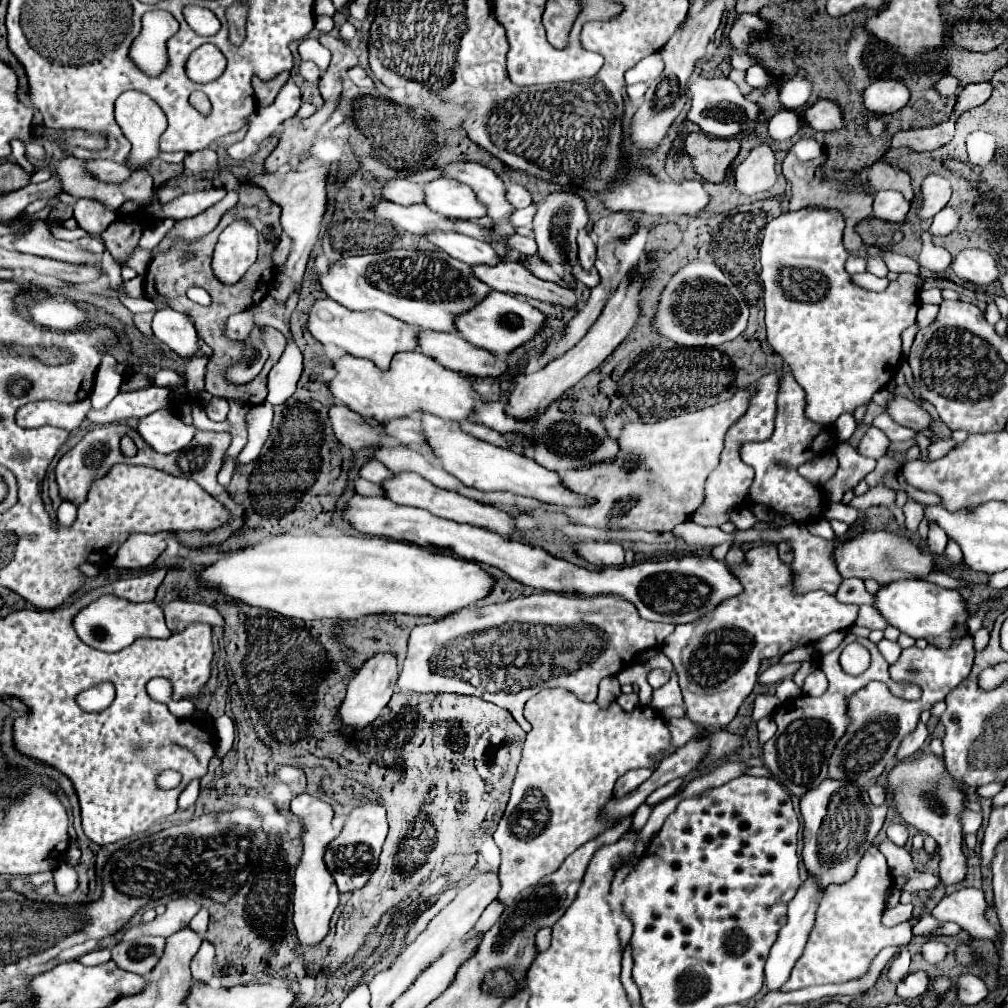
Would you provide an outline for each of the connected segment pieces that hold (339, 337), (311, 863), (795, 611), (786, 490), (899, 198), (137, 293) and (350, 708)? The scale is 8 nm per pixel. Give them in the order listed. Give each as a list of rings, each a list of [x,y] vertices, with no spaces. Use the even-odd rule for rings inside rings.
[[[319,299],[313,303],[307,327],[311,335],[321,343],[333,343],[353,357],[371,359],[381,369],[389,367],[389,361],[395,353],[417,349],[421,333],[421,329],[407,325],[383,311],[349,311],[333,299]]]
[[[307,793],[295,797],[291,801],[291,813],[295,813],[303,821],[303,855],[299,859],[297,871],[295,871],[295,915],[293,915],[293,925],[297,931],[297,939],[301,945],[319,945],[325,935],[329,933],[329,921],[331,915],[335,913],[339,905],[339,891],[337,885],[333,883],[333,877],[329,875],[325,863],[323,863],[323,853],[327,843],[333,841],[335,831],[333,831],[333,809],[329,803],[323,803]]]
[[[763,543],[747,551],[749,565],[731,567],[745,587],[745,591],[725,603],[721,603],[715,611],[701,617],[701,621],[693,621],[687,625],[677,625],[675,631],[665,639],[661,649],[673,661],[673,667],[679,675],[679,685],[683,691],[687,717],[699,725],[713,725],[723,729],[735,715],[743,699],[753,691],[757,683],[757,669],[763,659],[781,657],[797,647],[815,643],[817,639],[833,633],[849,629],[859,613],[857,605],[839,603],[837,597],[827,591],[809,591],[795,593],[793,589],[793,571],[787,563],[783,563],[777,555],[777,547],[773,543]]]
[[[791,373],[783,375],[779,381],[779,395],[777,395],[777,419],[775,419],[774,433],[765,442],[746,442],[740,449],[742,460],[753,467],[755,476],[753,485],[745,497],[745,503],[765,505],[767,509],[787,513],[797,523],[809,525],[817,521],[817,513],[825,509],[823,491],[821,487],[809,483],[805,477],[797,473],[797,467],[811,461],[823,451],[827,451],[827,443],[831,439],[831,431],[811,419],[805,417],[805,391],[795,381]]]
[[[881,191],[879,195],[875,195],[873,201],[873,215],[889,223],[903,223],[909,209],[911,203],[899,191]]]
[[[137,275],[131,281],[125,281],[123,287],[125,287],[127,295],[131,295],[131,297],[143,297],[143,275]]]
[[[377,653],[371,659],[367,659],[363,663],[363,667],[357,671],[357,675],[349,681],[347,697],[345,697],[341,711],[339,711],[341,721],[351,729],[367,727],[373,719],[377,719],[381,709],[389,703],[389,699],[395,691],[395,685],[397,685],[397,677],[399,677],[399,665],[397,665],[395,653]]]

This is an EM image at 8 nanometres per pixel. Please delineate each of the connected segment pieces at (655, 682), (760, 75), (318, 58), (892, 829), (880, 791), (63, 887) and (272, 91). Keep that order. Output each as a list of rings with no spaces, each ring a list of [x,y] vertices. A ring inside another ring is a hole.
[[[653,669],[653,671],[649,671],[647,681],[649,681],[649,685],[653,689],[659,689],[661,685],[665,685],[669,681],[669,673],[667,671],[661,671],[661,669]]]
[[[755,65],[751,69],[747,69],[747,83],[751,87],[763,87],[763,85],[769,85],[771,83],[771,73],[767,69],[763,69],[761,65]]]
[[[317,39],[301,41],[299,55],[303,61],[313,61],[321,71],[325,71],[329,66],[329,51]]]
[[[893,823],[893,825],[887,827],[887,837],[893,839],[897,845],[905,847],[905,845],[907,845],[907,839],[909,839],[909,831],[907,831],[907,827],[901,825],[901,823]]]
[[[881,783],[871,785],[871,787],[867,789],[867,793],[869,793],[871,801],[873,801],[873,803],[877,803],[877,805],[885,803],[885,799],[887,799],[887,787],[885,787],[885,785],[881,785]]]
[[[63,863],[61,867],[57,867],[57,871],[55,871],[55,875],[53,875],[53,883],[55,883],[55,891],[57,891],[59,895],[69,895],[69,893],[73,893],[73,891],[77,889],[77,885],[79,885],[77,871],[75,871],[71,865]]]
[[[284,71],[279,74],[275,79],[271,81],[261,81],[259,77],[255,77],[251,83],[253,83],[253,89],[255,89],[255,97],[257,97],[257,105],[259,107],[265,107],[265,105],[271,105],[282,86],[289,80],[290,73]]]

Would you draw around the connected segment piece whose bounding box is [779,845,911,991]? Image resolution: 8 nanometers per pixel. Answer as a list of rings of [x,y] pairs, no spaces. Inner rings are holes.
[[[871,845],[869,851],[863,853],[859,865],[857,865],[857,871],[855,875],[845,881],[845,883],[833,883],[829,885],[829,889],[825,891],[823,899],[821,899],[821,905],[817,909],[817,923],[815,923],[815,929],[809,937],[809,943],[805,947],[805,953],[803,957],[795,963],[793,971],[791,971],[791,977],[783,983],[783,987],[779,991],[795,991],[795,989],[803,989],[803,987],[809,987],[809,985],[823,985],[823,983],[845,983],[845,981],[853,981],[853,979],[859,979],[863,977],[869,967],[871,967],[871,961],[877,957],[877,953],[887,947],[887,945],[903,945],[903,943],[909,943],[911,941],[911,927],[905,925],[905,929],[901,927],[885,927],[881,923],[881,915],[885,911],[885,895],[893,889],[893,877],[889,873],[889,867],[887,867],[887,861],[885,857],[877,851],[875,845]]]

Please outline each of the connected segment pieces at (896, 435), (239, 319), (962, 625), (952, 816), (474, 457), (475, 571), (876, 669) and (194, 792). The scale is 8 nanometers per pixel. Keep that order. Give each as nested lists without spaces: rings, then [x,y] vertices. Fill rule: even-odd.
[[[877,415],[877,429],[881,429],[891,441],[906,441],[917,437],[913,429],[901,427],[893,419],[889,419],[889,415]]]
[[[251,309],[237,313],[237,315],[231,315],[227,321],[227,337],[233,341],[245,341],[255,327],[257,327],[257,323],[253,321]]]
[[[923,579],[889,583],[881,587],[875,595],[873,607],[877,607],[877,611],[885,615],[887,623],[897,627],[901,633],[911,635],[915,639],[925,639],[929,645],[935,645],[939,649],[949,649],[955,639],[969,635],[969,611],[965,607],[965,599],[961,597],[961,593],[957,589],[945,589]]]
[[[925,753],[925,755],[917,755],[913,759],[907,761],[897,761],[897,765],[893,767],[893,771],[889,773],[887,779],[887,787],[893,791],[893,803],[897,807],[897,811],[901,813],[901,817],[905,819],[905,823],[915,825],[915,829],[921,835],[931,835],[937,845],[939,845],[939,879],[943,885],[955,885],[961,883],[967,875],[967,857],[963,853],[963,833],[961,833],[961,823],[959,823],[959,813],[965,809],[965,793],[959,791],[953,783],[953,779],[949,779],[947,771],[945,771],[945,763],[943,759],[937,759],[933,753]]]
[[[421,415],[421,423],[423,423],[425,437],[429,441],[429,447],[431,447],[433,455],[441,461],[443,469],[449,471],[453,477],[457,477],[467,487],[473,487],[473,489],[485,491],[485,493],[509,491],[509,493],[533,497],[541,503],[557,505],[557,507],[587,507],[587,505],[595,503],[595,499],[585,497],[585,495],[577,495],[571,489],[567,489],[561,483],[559,473],[541,467],[531,457],[525,457],[525,455],[515,453],[511,449],[503,449],[503,447],[495,447],[485,441],[479,441],[479,439],[463,433],[459,429],[459,423],[443,421],[443,419],[437,419],[435,415]]]
[[[289,533],[265,539],[249,549],[239,549],[237,553],[217,559],[201,571],[201,579],[219,593],[291,619],[359,619],[375,613],[445,617],[485,599],[497,583],[497,579],[483,571],[477,561],[433,553],[405,541],[393,541],[387,537],[319,537]]]
[[[847,633],[843,643],[827,653],[821,655],[819,667],[825,671],[829,687],[821,697],[811,697],[811,695],[799,695],[789,703],[781,703],[777,707],[777,711],[773,713],[773,719],[777,723],[777,733],[763,745],[763,761],[765,765],[771,769],[771,773],[775,775],[775,779],[793,795],[801,797],[805,791],[817,787],[817,783],[821,783],[827,777],[827,765],[829,765],[829,757],[837,745],[837,741],[845,735],[851,719],[847,715],[847,699],[865,687],[869,681],[881,681],[889,687],[891,677],[889,677],[889,663],[883,659],[883,655],[879,653],[877,645],[871,643],[869,639],[857,637],[853,633]],[[849,643],[861,643],[863,647],[869,649],[871,653],[871,665],[869,669],[861,675],[847,675],[841,671],[839,665],[839,655],[843,651],[845,645]]]
[[[199,779],[191,781],[187,789],[179,795],[179,809],[189,809],[197,801],[197,795],[199,795]]]

